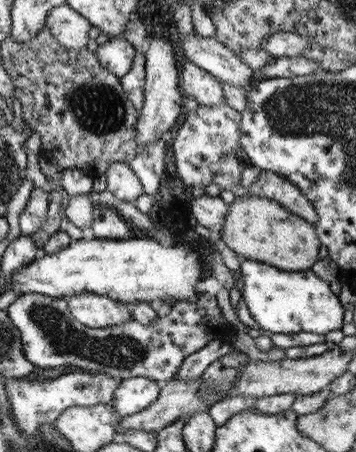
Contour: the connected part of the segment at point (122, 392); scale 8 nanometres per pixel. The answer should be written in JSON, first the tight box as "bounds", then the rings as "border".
{"bounds":[111,377,160,419],"border":[[[144,377],[121,380],[113,392],[111,406],[120,419],[136,414],[156,400],[159,387],[160,382]]]}

